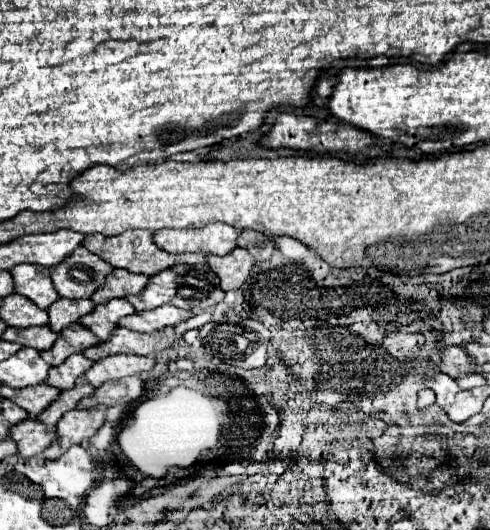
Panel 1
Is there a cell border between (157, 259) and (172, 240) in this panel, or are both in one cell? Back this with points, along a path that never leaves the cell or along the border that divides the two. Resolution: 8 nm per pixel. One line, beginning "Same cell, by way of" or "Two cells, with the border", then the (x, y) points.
Two cells, with the border (153, 233), (152, 240), (154, 241), (154, 244), (156, 244), (156, 246), (159, 246), (162, 250), (169, 252), (170, 254), (200, 253), (206, 257)

